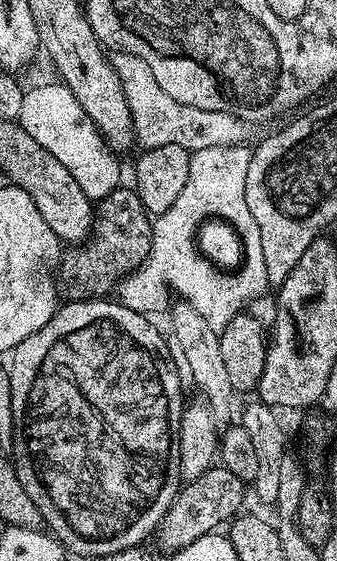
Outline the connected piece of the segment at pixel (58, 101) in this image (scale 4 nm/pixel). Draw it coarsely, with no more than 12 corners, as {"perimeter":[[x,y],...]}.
{"perimeter":[[61,83],[27,88],[17,120],[91,199],[122,169]]}

